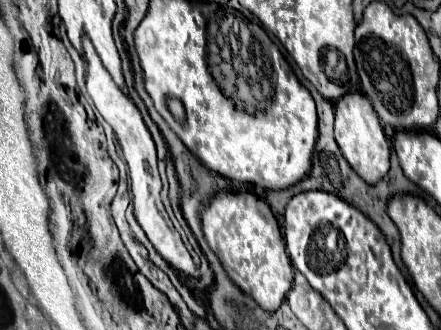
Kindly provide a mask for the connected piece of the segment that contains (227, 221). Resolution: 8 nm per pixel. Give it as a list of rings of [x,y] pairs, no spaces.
[[[220,192],[202,212],[202,230],[232,282],[250,294],[260,308],[268,312],[278,310],[292,288],[294,268],[286,254],[280,226],[268,204],[250,192]]]

